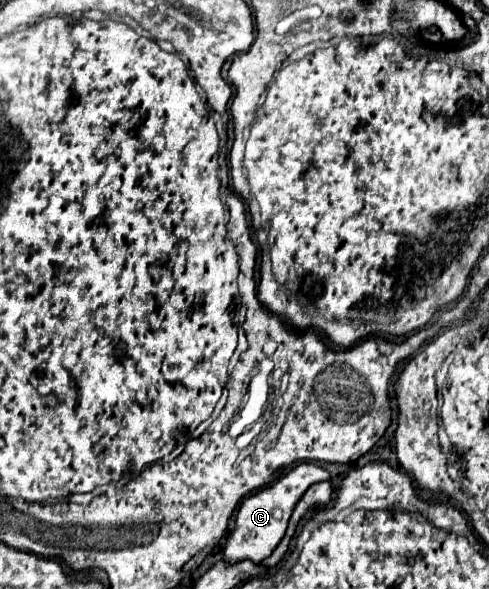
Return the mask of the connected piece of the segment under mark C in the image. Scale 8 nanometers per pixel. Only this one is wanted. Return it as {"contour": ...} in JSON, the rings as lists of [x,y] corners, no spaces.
{"contour":[[[302,462],[296,468],[292,468],[282,480],[274,482],[272,486],[266,486],[264,490],[258,490],[256,494],[250,494],[240,504],[240,510],[236,512],[234,528],[224,546],[224,562],[234,564],[240,560],[254,560],[254,564],[258,564],[260,560],[268,558],[272,550],[278,546],[278,542],[282,540],[296,502],[312,484],[322,480],[330,480],[330,474],[324,468],[312,462]]]}

